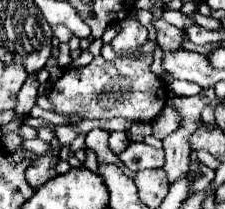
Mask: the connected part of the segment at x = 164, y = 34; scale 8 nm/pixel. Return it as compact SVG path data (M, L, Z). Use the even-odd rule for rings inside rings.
M163 19L155 21L153 23L155 31L157 31L157 45L163 49L163 51L179 51L183 49L183 39L185 39L185 33L169 23L165 23Z

